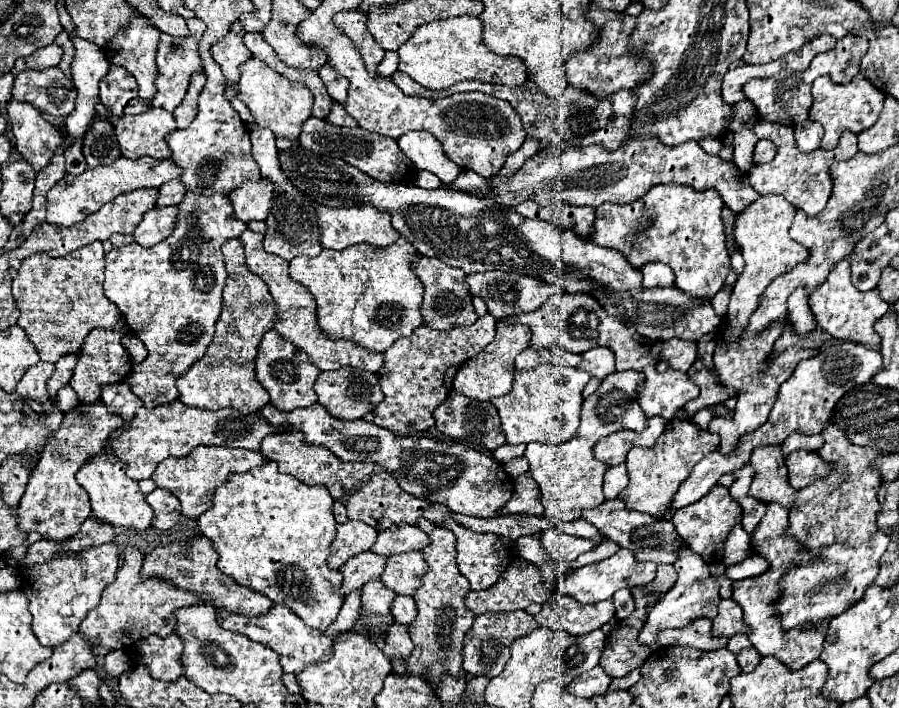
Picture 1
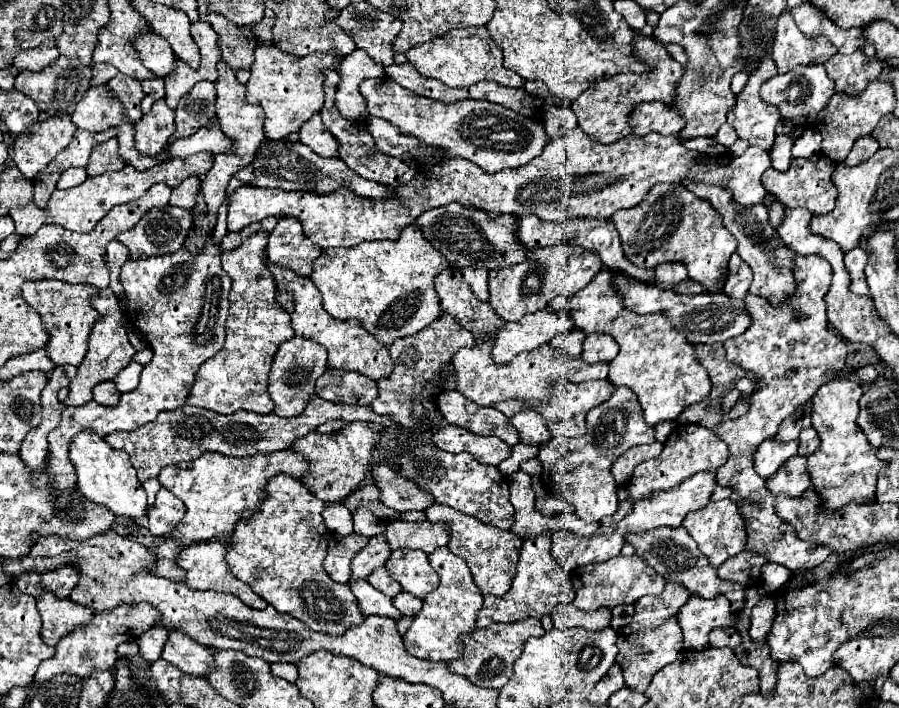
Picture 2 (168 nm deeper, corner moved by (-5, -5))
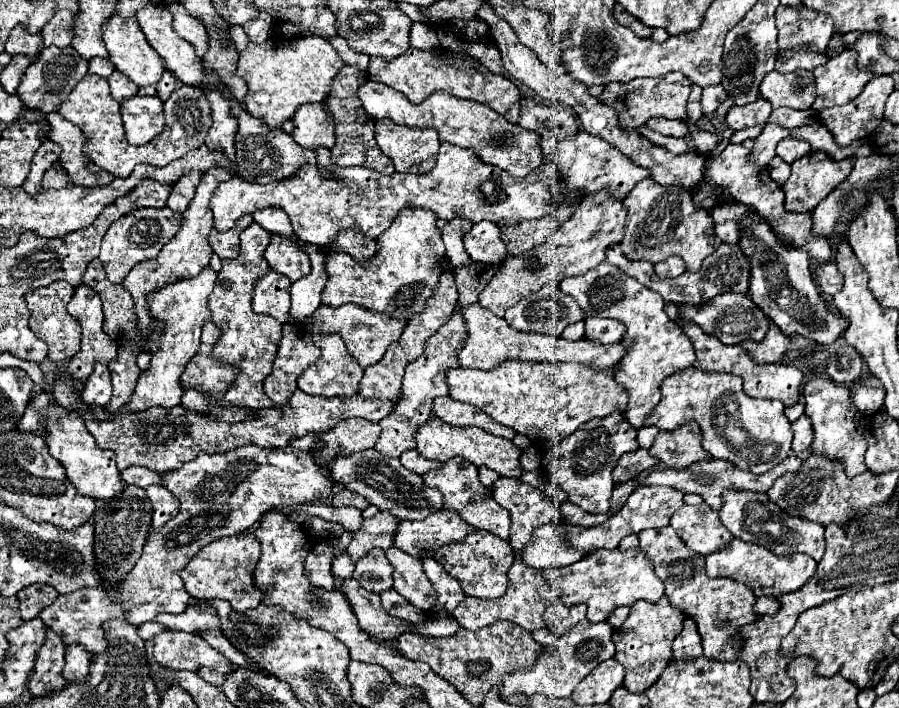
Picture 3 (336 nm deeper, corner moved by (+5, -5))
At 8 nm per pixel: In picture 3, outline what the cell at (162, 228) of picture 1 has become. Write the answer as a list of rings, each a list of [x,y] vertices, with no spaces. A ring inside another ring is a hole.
[[[168,207],[136,209],[128,215],[124,215],[122,219],[114,221],[102,239],[102,247],[100,247],[100,255],[98,255],[106,269],[108,279],[112,283],[122,283],[124,275],[128,275],[128,271],[136,263],[156,259],[156,255],[162,251],[162,247],[176,235],[176,231],[180,231],[180,223],[182,223],[182,215],[174,213]]]

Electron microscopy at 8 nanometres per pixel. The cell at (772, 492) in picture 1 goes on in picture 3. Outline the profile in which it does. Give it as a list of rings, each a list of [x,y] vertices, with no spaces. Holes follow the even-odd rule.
[[[686,369],[670,375],[662,383],[662,401],[644,425],[676,429],[684,423],[698,423],[704,435],[704,449],[714,459],[724,459],[752,473],[764,473],[790,455],[792,429],[784,415],[784,405],[772,399],[752,399],[742,391],[742,379],[730,373],[704,373]]]

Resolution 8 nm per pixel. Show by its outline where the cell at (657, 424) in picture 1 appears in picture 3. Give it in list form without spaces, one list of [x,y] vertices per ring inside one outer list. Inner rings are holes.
[[[646,449],[630,451],[628,455],[620,457],[620,463],[616,463],[616,469],[612,471],[612,479],[614,479],[614,483],[626,483],[634,475],[638,475],[640,471],[644,471],[648,467],[654,467],[656,463],[658,463],[658,459],[652,457]]]

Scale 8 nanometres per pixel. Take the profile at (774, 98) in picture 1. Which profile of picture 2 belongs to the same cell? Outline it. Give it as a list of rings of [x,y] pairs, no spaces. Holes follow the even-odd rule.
[[[806,65],[806,67],[794,67],[792,71],[784,75],[774,75],[762,85],[760,91],[762,99],[766,103],[772,103],[780,109],[784,119],[792,119],[796,127],[812,127],[816,121],[816,115],[826,107],[828,99],[834,95],[834,81],[826,75],[824,65]]]

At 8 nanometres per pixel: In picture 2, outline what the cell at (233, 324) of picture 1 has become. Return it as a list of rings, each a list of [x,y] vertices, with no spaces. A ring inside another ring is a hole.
[[[258,231],[254,237],[244,239],[240,249],[222,253],[222,269],[232,279],[226,341],[224,347],[198,369],[192,391],[186,399],[188,405],[204,407],[222,415],[230,415],[238,409],[254,413],[274,411],[274,401],[268,395],[268,373],[276,349],[280,343],[294,337],[294,331],[290,327],[290,315],[282,311],[274,299],[276,281],[266,267],[266,245],[268,233]]]

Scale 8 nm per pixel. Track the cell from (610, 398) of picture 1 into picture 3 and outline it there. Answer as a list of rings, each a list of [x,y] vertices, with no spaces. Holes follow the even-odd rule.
[[[614,411],[604,419],[590,419],[580,425],[578,431],[564,441],[560,441],[554,449],[546,451],[542,457],[542,469],[554,477],[554,481],[566,491],[568,501],[578,505],[590,515],[608,513],[610,497],[612,497],[612,469],[622,453],[638,449],[636,429],[626,421],[622,411]]]

